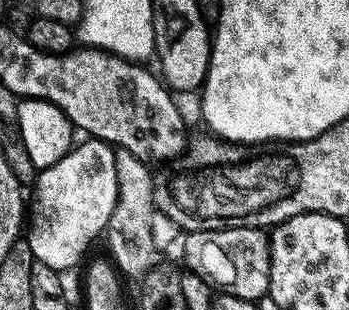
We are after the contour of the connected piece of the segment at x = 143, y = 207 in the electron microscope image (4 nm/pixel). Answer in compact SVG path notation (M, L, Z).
M123 148L115 151L117 158L118 202L109 218L104 236L108 238L109 257L125 276L141 279L160 262L160 252L152 236L154 206L154 180L151 167Z

